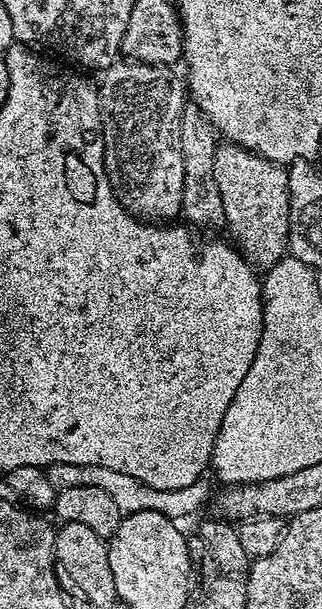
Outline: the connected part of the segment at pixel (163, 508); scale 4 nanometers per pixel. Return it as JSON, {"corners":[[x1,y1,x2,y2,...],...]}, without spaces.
{"corners":[[51,464,44,469,47,482,56,490,71,486,99,486,99,490,111,494,115,506,119,506,122,514,139,510,155,510,167,519,181,522,184,516,193,516,204,504,211,500,208,479,202,478,191,482,191,486,183,486,179,490,155,490,155,486,147,486,139,482,139,478,131,478,131,474,122,474,120,470,107,470,107,466,79,466,78,464]]}

